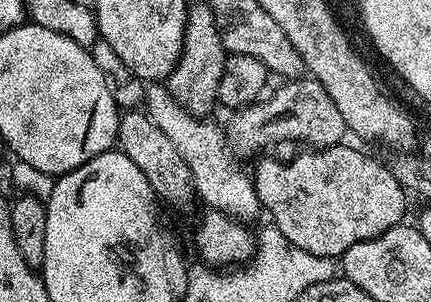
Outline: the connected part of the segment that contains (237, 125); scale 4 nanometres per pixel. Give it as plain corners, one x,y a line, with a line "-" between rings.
303,75
279,85
282,86
274,94
271,92
263,96
231,116
234,118
231,119
230,126
225,126
224,136
228,149
235,158
250,157
258,152
261,154
261,149
269,141
282,141
286,133
298,133
299,139
307,141
311,150
343,144
345,137
342,136
347,136
348,133
346,120
319,81
309,75

